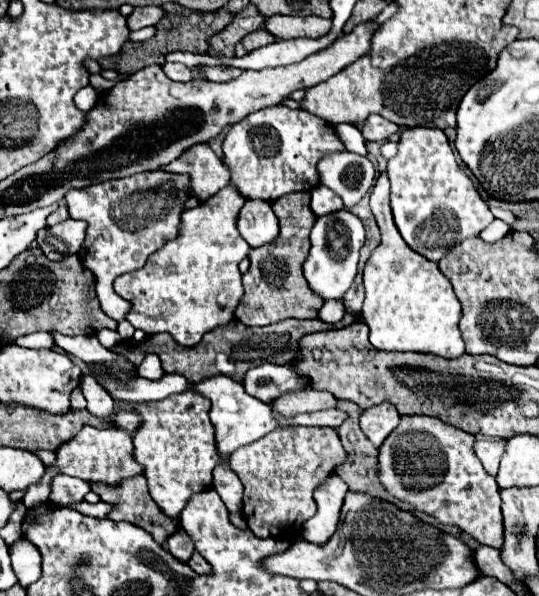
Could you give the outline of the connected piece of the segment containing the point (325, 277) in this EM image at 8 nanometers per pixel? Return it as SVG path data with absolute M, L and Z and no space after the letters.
M343 209L337 211L335 215L319 217L311 231L311 251L303 263L303 275L311 291L315 291L315 295L319 295L323 301L343 299L343 295L347 293L357 275L359 249L363 247L363 243L365 243L365 229L363 223L353 213Z

